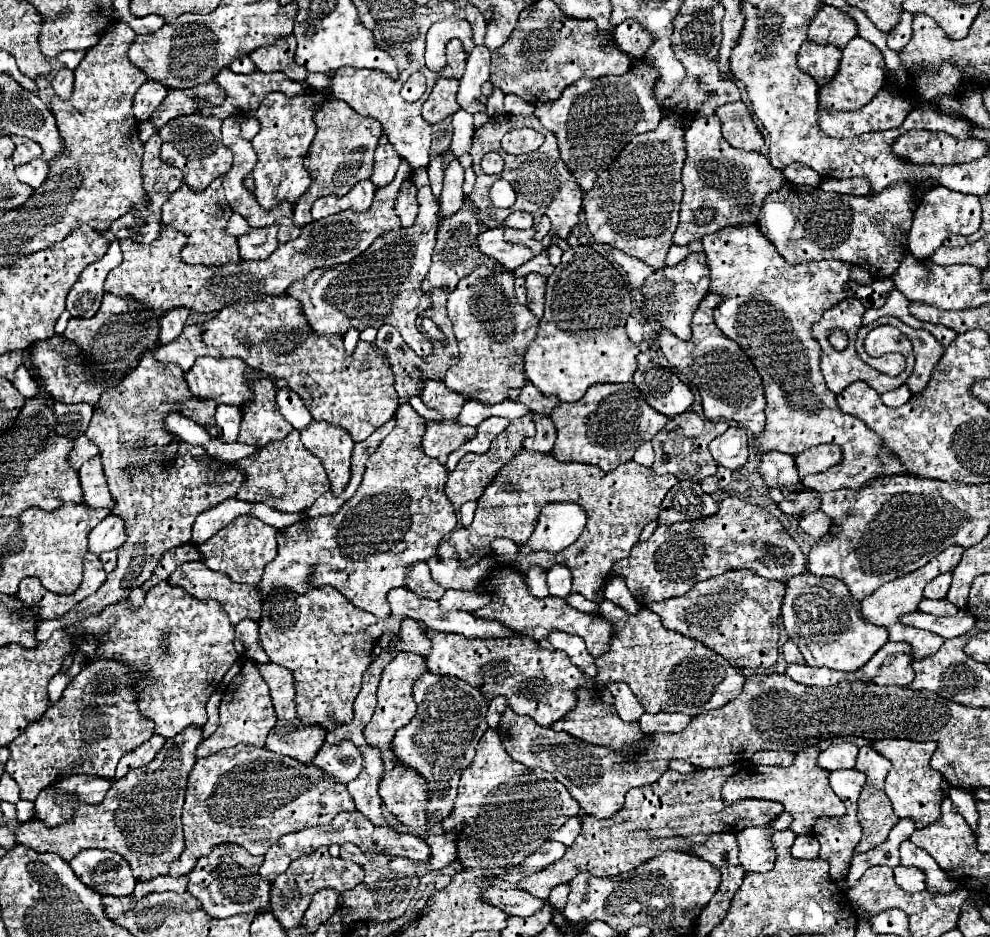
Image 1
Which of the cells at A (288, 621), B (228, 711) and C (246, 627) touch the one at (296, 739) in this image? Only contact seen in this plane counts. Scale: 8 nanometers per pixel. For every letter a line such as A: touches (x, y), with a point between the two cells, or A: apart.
A: touches (294, 696)
B: touches (270, 697)
C: touches (260, 662)

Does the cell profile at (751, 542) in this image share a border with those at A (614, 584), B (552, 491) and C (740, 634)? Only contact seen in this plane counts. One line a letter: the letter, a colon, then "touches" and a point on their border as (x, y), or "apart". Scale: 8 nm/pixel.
A: touches (627, 587)
B: touches (624, 558)
C: touches (719, 575)

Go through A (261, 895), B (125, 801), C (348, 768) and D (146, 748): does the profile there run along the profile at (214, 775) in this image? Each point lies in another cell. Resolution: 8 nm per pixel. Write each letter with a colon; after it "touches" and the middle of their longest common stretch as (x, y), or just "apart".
A: touches (226, 842)
B: touches (181, 817)
C: touches (328, 773)
D: apart

